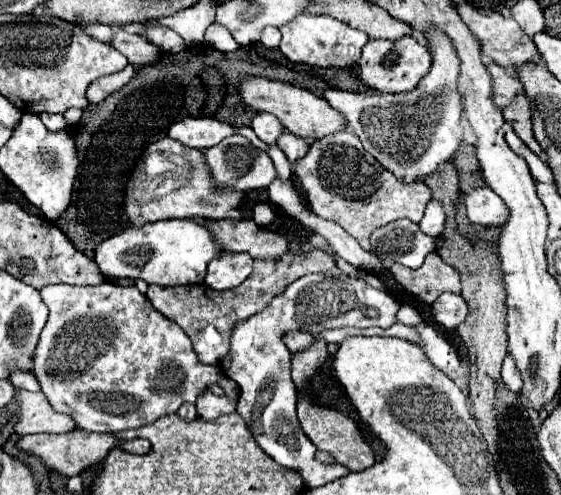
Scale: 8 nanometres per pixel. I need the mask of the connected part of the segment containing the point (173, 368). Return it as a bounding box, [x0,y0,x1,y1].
[34,282,222,432]

